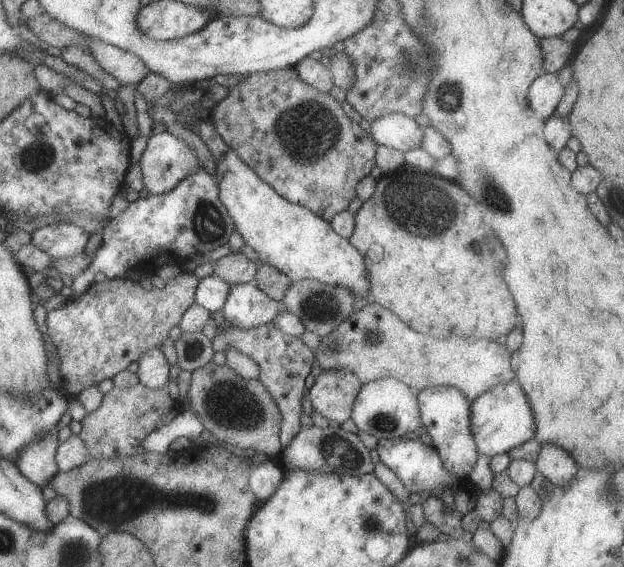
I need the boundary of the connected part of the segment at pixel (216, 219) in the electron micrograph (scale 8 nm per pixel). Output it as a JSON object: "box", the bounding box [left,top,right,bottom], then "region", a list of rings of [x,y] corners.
{"box":[72,167,236,297],"region":[[[200,167],[172,191],[140,198],[112,219],[101,233],[103,241],[94,261],[74,279],[72,296],[78,297],[88,291],[94,283],[93,275],[100,271],[114,279],[126,277],[130,271],[150,273],[161,265],[181,264],[194,255],[226,245],[236,231],[234,218],[221,200],[217,177]]]}

